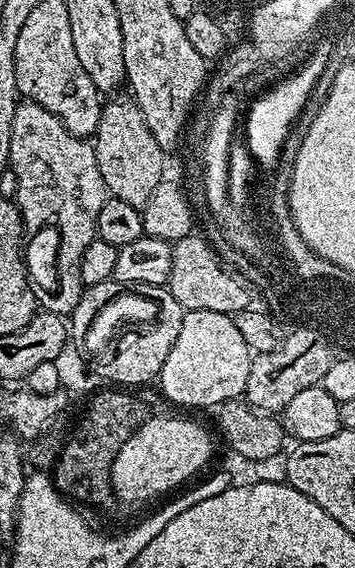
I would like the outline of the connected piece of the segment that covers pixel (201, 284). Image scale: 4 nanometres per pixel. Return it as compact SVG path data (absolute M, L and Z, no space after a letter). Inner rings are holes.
M191 233L183 239L173 240L172 273L168 286L172 297L180 301L183 312L211 311L233 317L252 303L249 280L239 270L235 270L202 233Z

